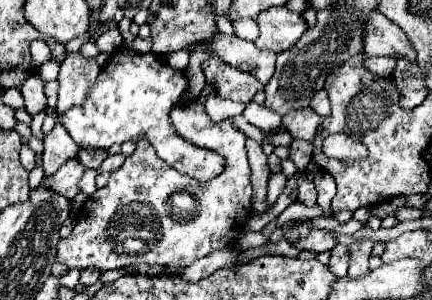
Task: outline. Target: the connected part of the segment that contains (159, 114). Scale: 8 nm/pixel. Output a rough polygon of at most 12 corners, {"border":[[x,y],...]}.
{"border":[[118,50],[60,122],[80,148],[148,140],[200,182],[224,170],[180,138],[184,72]]}

